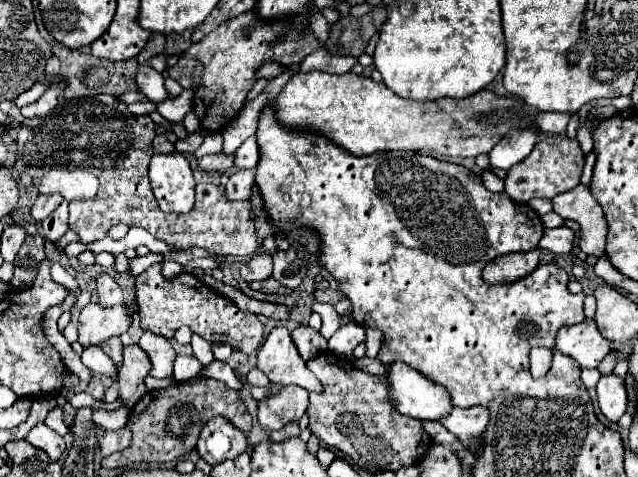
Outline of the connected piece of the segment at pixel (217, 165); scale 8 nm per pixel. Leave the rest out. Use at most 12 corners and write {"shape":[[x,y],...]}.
{"shape":[[230,154],[202,156],[198,166],[208,172],[228,172],[234,166]]}

